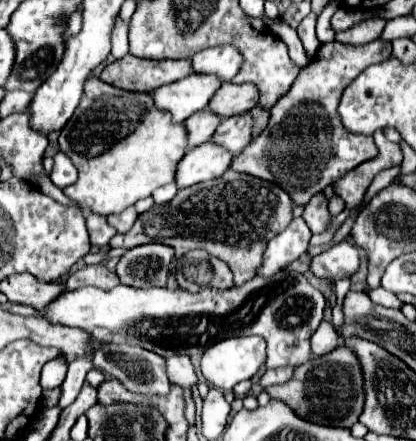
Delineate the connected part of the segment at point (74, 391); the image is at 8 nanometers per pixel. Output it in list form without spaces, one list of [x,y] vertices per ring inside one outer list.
[[[82,354],[80,360],[72,362],[72,368],[68,368],[68,376],[62,382],[62,398],[60,398],[60,406],[66,408],[68,404],[72,404],[76,400],[76,396],[80,394],[80,388],[84,384],[86,372],[92,370],[92,354]]]

